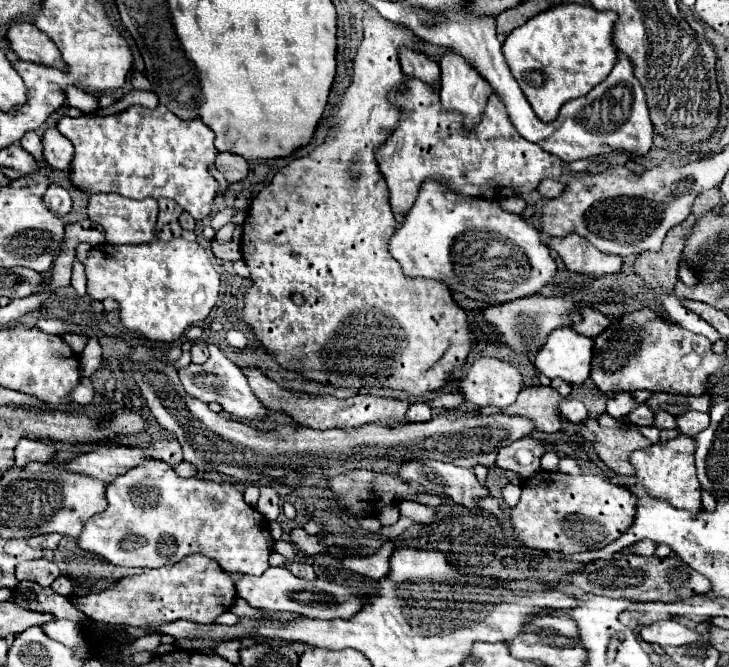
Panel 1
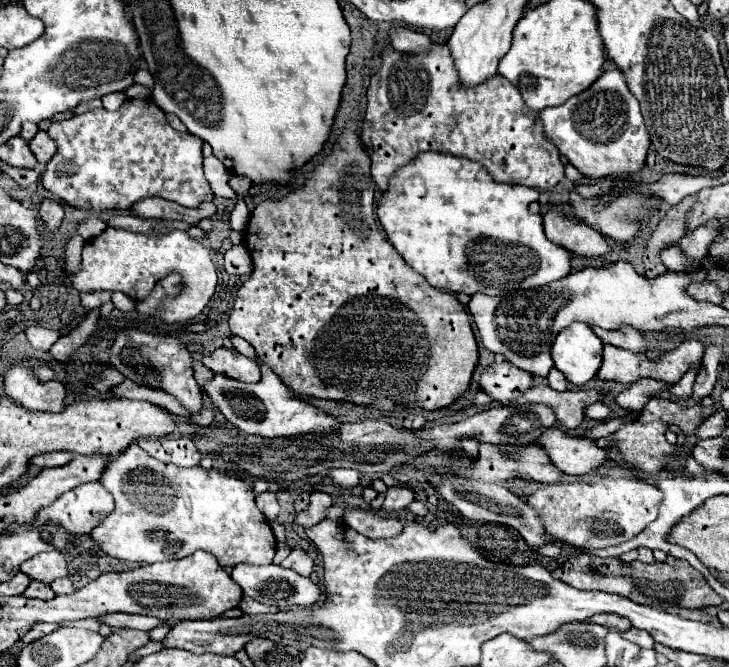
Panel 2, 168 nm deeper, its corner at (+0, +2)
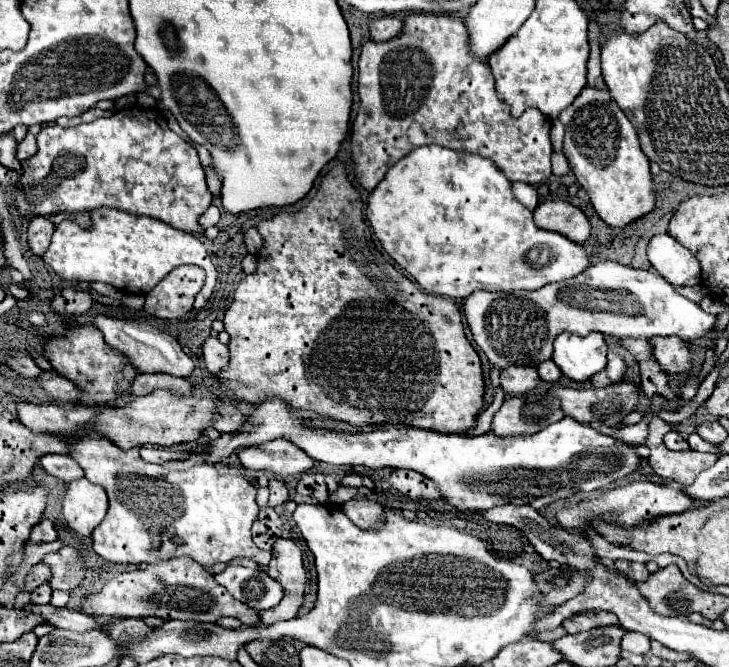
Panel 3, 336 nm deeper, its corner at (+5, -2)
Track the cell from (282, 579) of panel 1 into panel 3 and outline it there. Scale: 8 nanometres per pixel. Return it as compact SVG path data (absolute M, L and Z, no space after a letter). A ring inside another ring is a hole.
M231 564L225 572L215 574L215 580L229 590L229 594L255 610L267 610L283 600L283 586L269 578L265 570L253 570Z

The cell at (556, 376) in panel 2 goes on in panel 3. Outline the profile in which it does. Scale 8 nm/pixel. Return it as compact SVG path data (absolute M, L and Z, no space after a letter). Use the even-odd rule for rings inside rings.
M553 360L541 362L541 364L537 366L537 372L539 372L541 380L545 380L545 382L551 382L551 384L555 384L555 382L561 378L561 370L555 366L555 362L553 362Z

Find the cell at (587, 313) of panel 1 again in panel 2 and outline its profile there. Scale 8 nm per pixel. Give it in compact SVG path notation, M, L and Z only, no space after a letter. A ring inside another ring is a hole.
M626 326L624 330L602 330L602 328L594 328L596 336L604 342L604 344L612 344L624 350L632 350L636 354L646 354L648 352L648 340L644 338L642 332L632 330L630 326Z

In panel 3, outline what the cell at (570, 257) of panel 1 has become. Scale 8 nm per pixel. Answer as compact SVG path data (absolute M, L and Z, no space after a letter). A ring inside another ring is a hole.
M563 200L541 202L535 208L533 216L535 216L535 224L543 230L559 232L565 238L571 238L571 242L585 244L589 240L589 222L585 214L569 202Z

